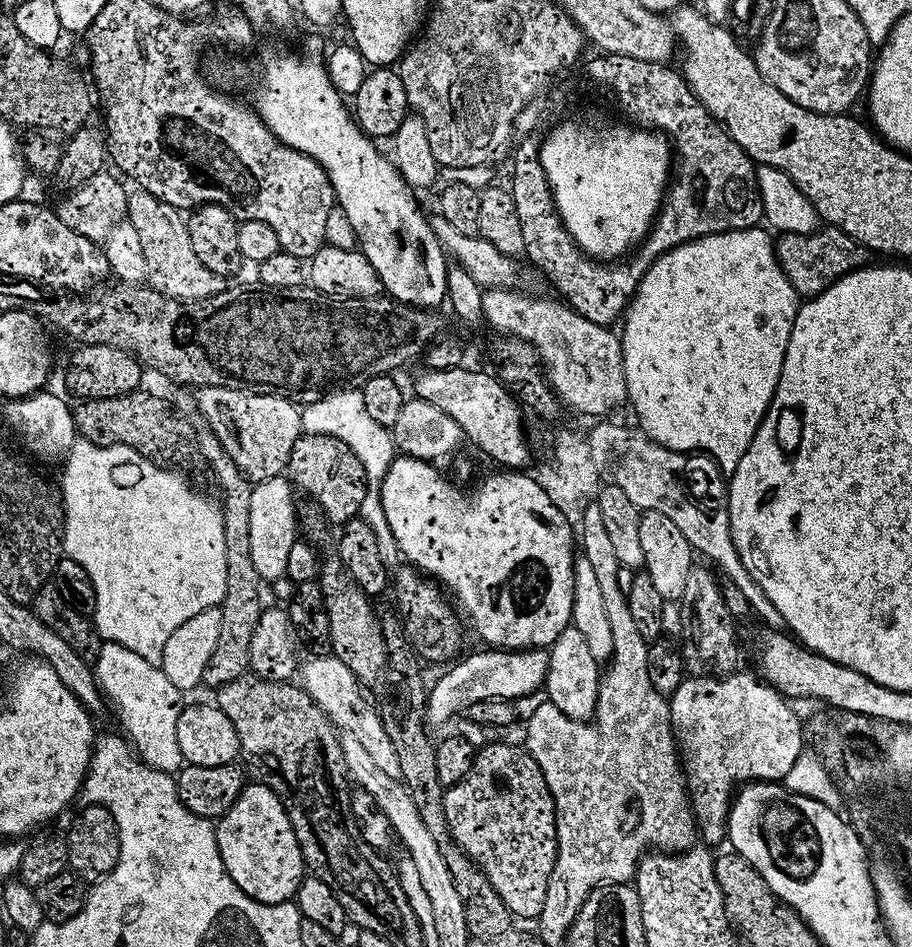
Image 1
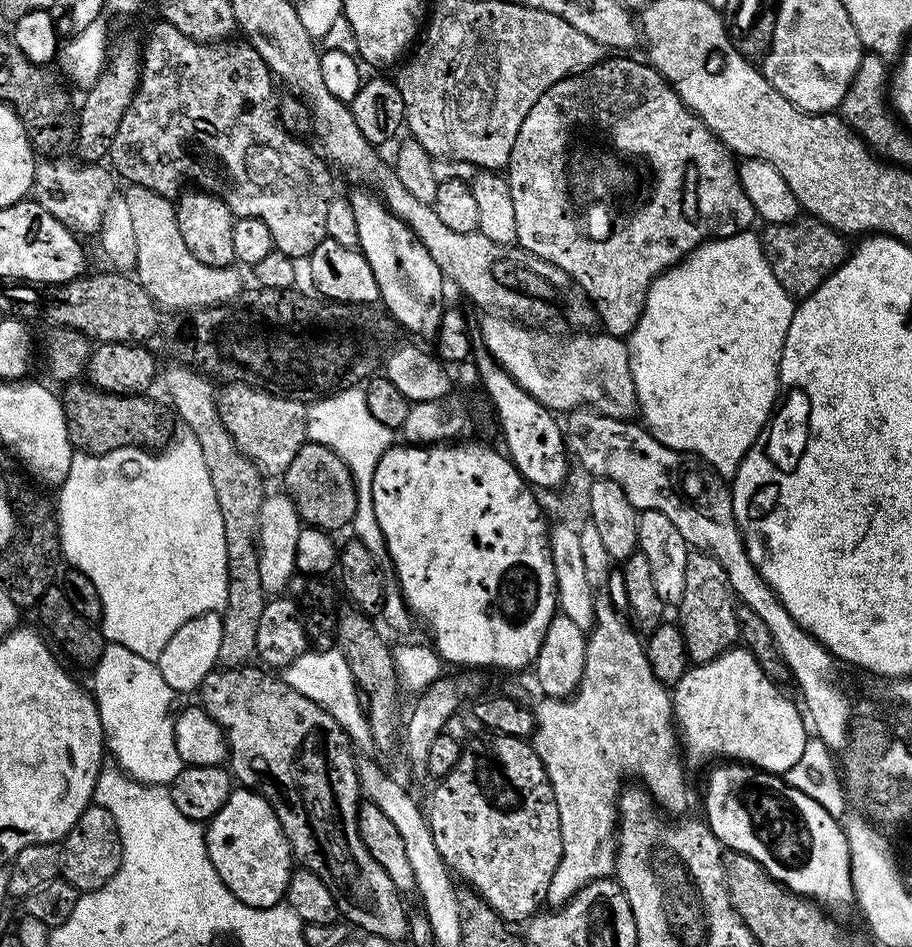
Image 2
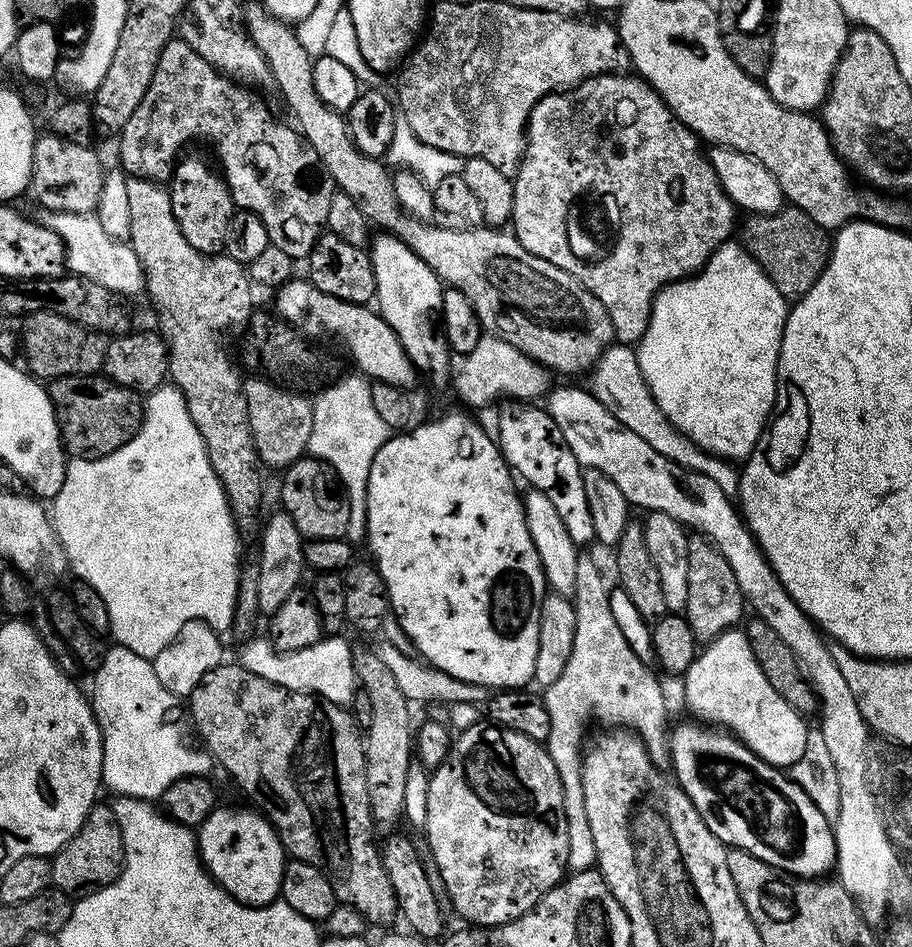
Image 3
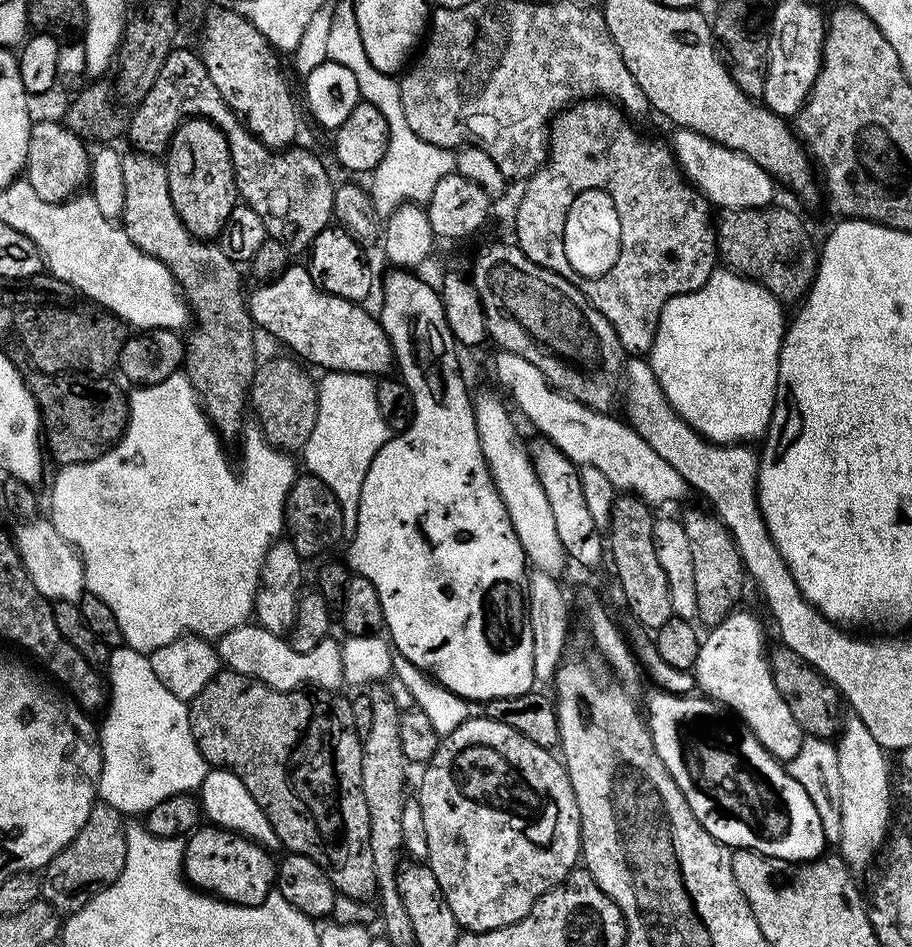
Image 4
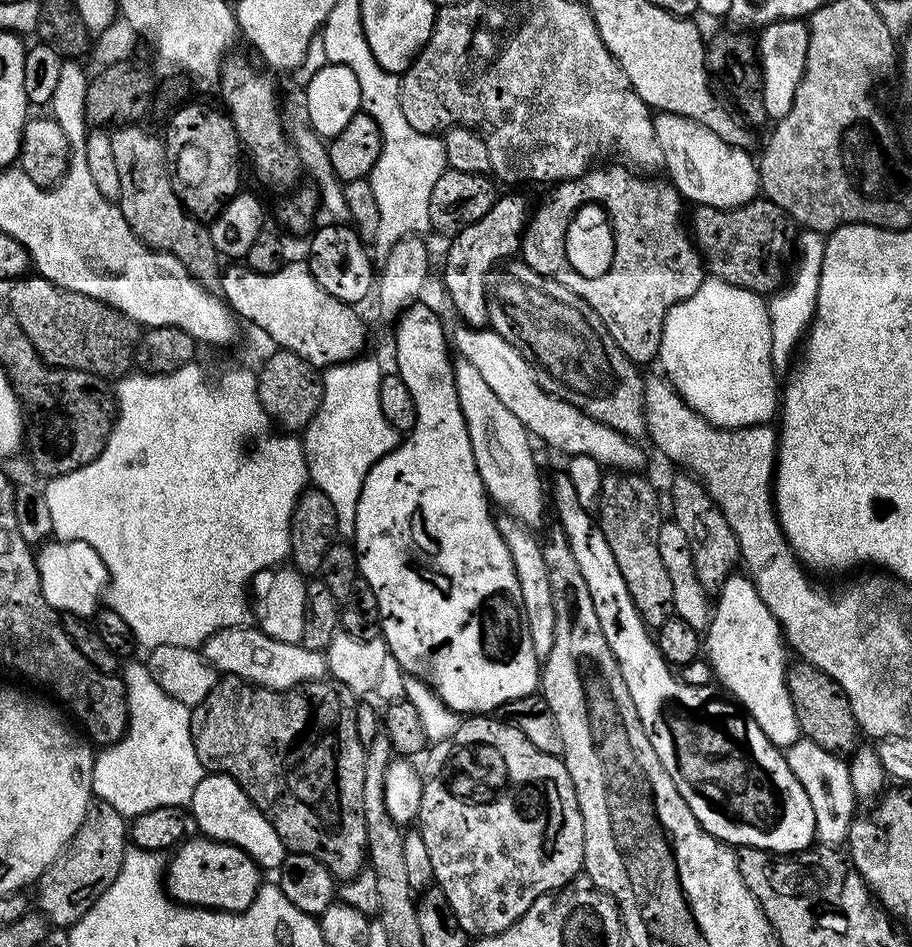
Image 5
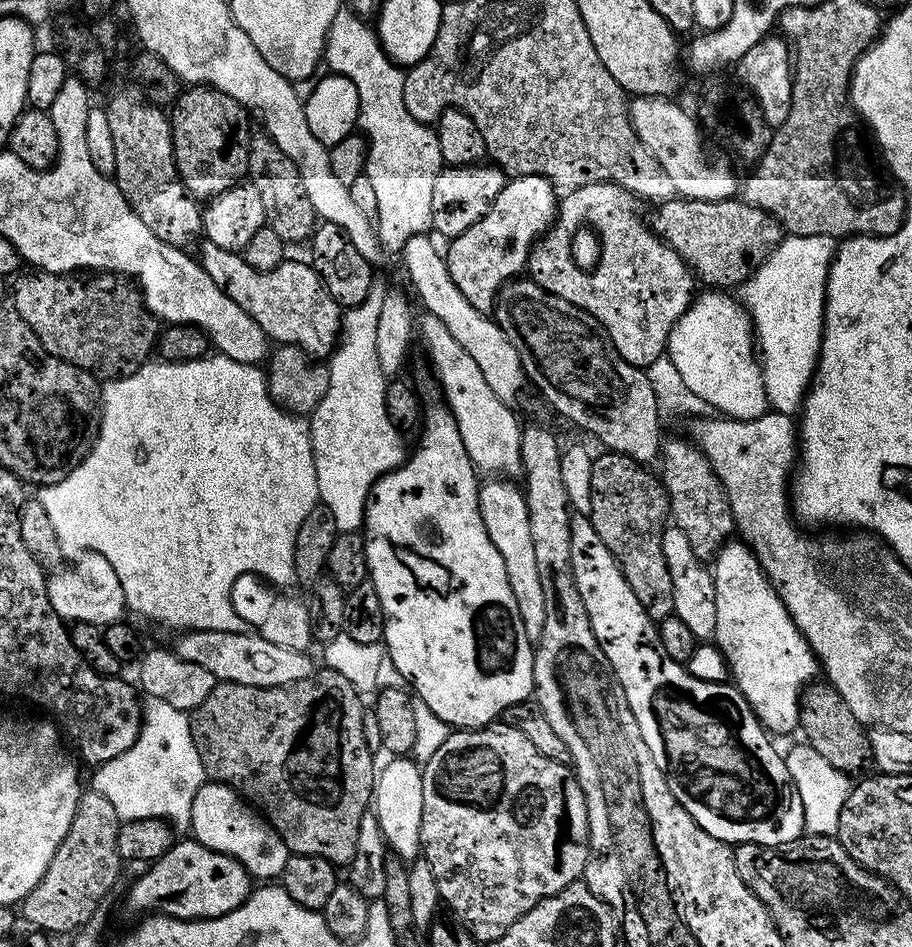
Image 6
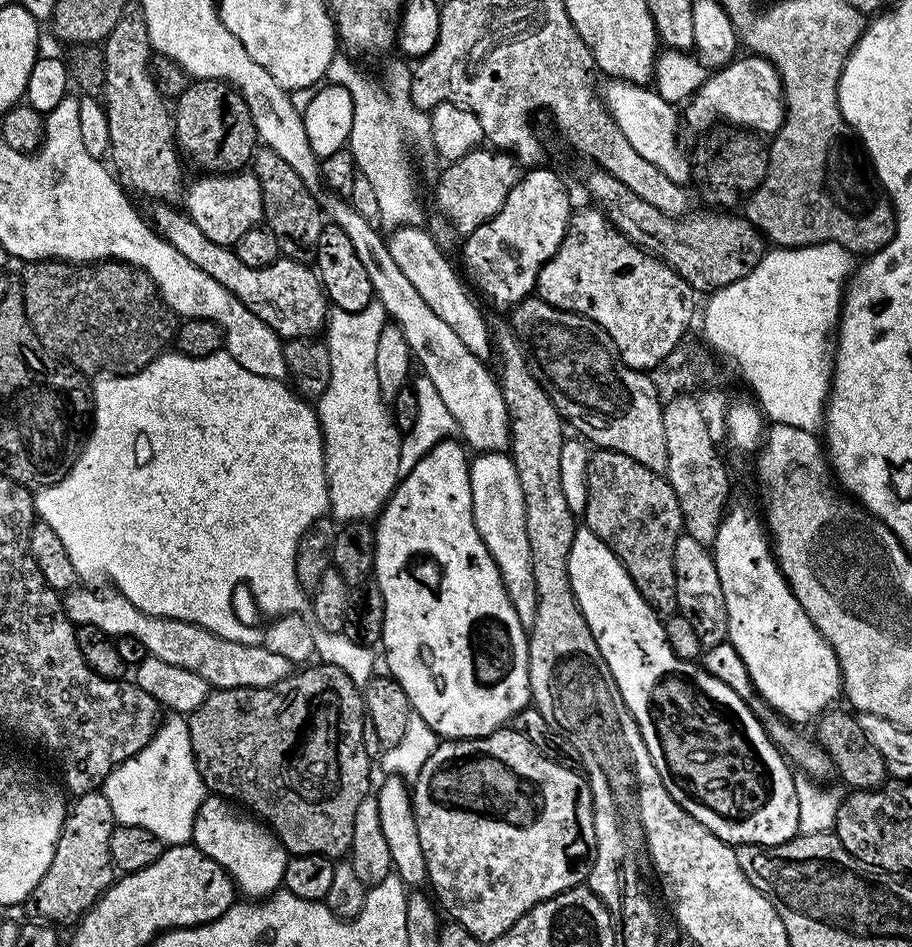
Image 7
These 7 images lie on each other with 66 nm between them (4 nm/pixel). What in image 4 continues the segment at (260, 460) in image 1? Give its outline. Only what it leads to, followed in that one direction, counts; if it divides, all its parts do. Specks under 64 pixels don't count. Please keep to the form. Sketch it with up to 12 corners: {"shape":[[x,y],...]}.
{"shape":[[263,361],[250,408],[274,448],[296,454],[314,430],[318,384],[303,363]]}

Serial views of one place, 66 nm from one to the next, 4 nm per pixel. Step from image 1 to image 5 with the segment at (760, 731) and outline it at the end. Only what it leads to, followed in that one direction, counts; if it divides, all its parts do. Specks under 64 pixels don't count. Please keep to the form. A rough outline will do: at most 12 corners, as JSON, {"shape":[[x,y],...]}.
{"shape":[[747,575],[718,589],[713,677],[772,744],[801,734],[780,624]]}

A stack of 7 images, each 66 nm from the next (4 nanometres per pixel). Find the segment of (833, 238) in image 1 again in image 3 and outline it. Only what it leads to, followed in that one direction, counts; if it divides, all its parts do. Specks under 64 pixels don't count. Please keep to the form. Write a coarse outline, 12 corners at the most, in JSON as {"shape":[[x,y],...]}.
{"shape":[[791,206],[742,224],[785,300],[828,265],[829,233]]}

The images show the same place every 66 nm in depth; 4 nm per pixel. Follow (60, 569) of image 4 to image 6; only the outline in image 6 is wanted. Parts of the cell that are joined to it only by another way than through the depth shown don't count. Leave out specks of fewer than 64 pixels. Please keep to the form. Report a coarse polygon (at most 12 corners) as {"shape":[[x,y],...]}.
{"shape":[[81,551],[48,576],[65,622],[126,616],[122,582],[102,554]]}

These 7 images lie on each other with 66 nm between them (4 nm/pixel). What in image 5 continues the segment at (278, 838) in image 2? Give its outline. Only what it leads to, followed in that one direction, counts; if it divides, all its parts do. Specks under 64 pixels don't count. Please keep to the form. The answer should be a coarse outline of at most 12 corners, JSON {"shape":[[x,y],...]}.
{"shape":[[196,834],[166,864],[178,904],[245,912],[262,869]]}

